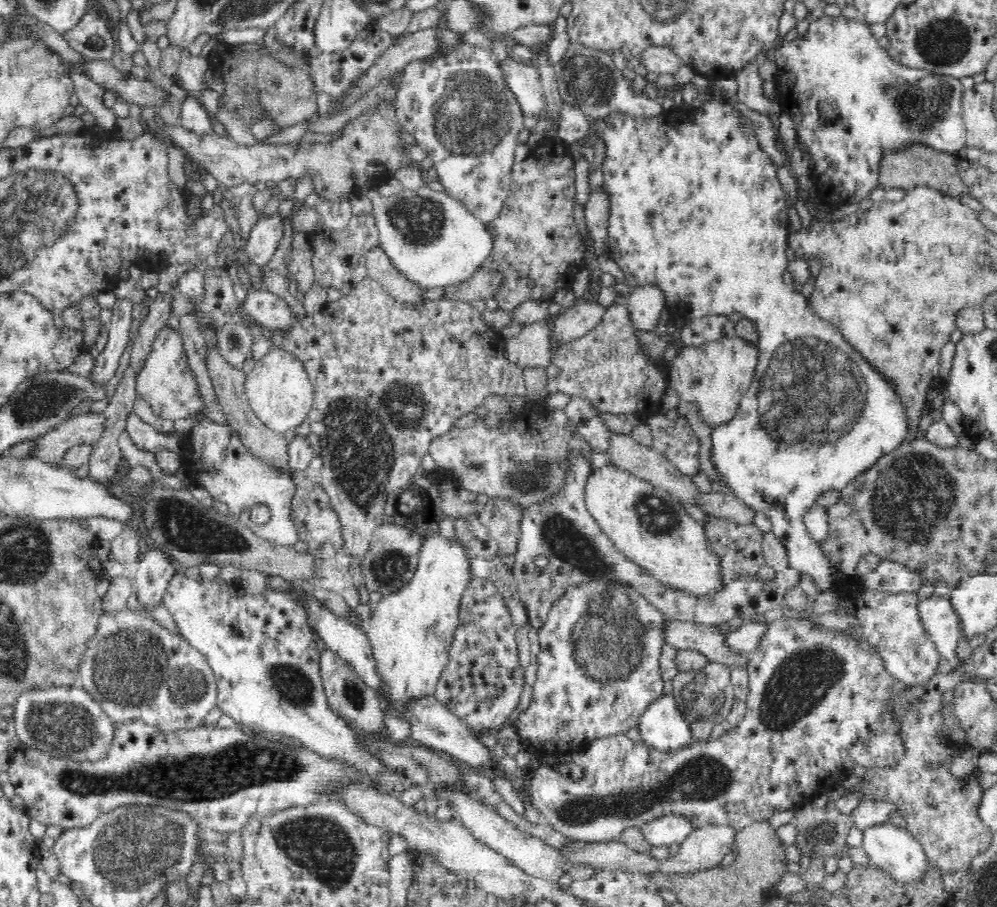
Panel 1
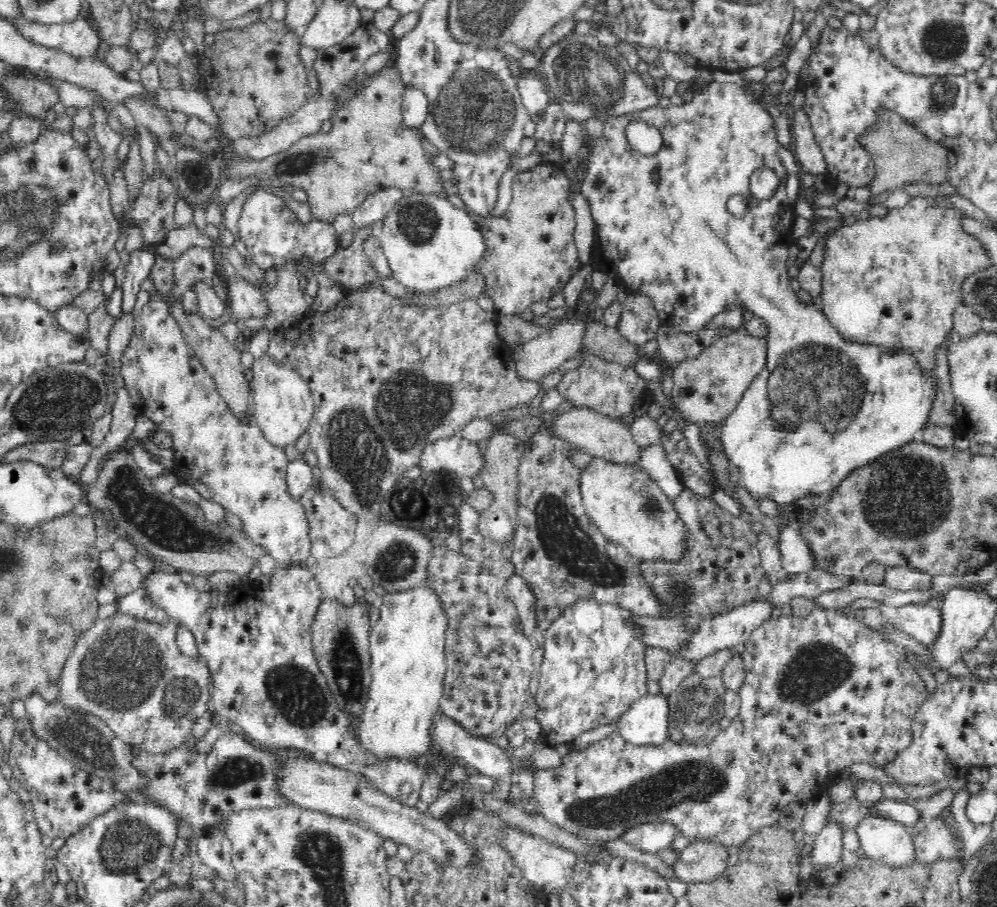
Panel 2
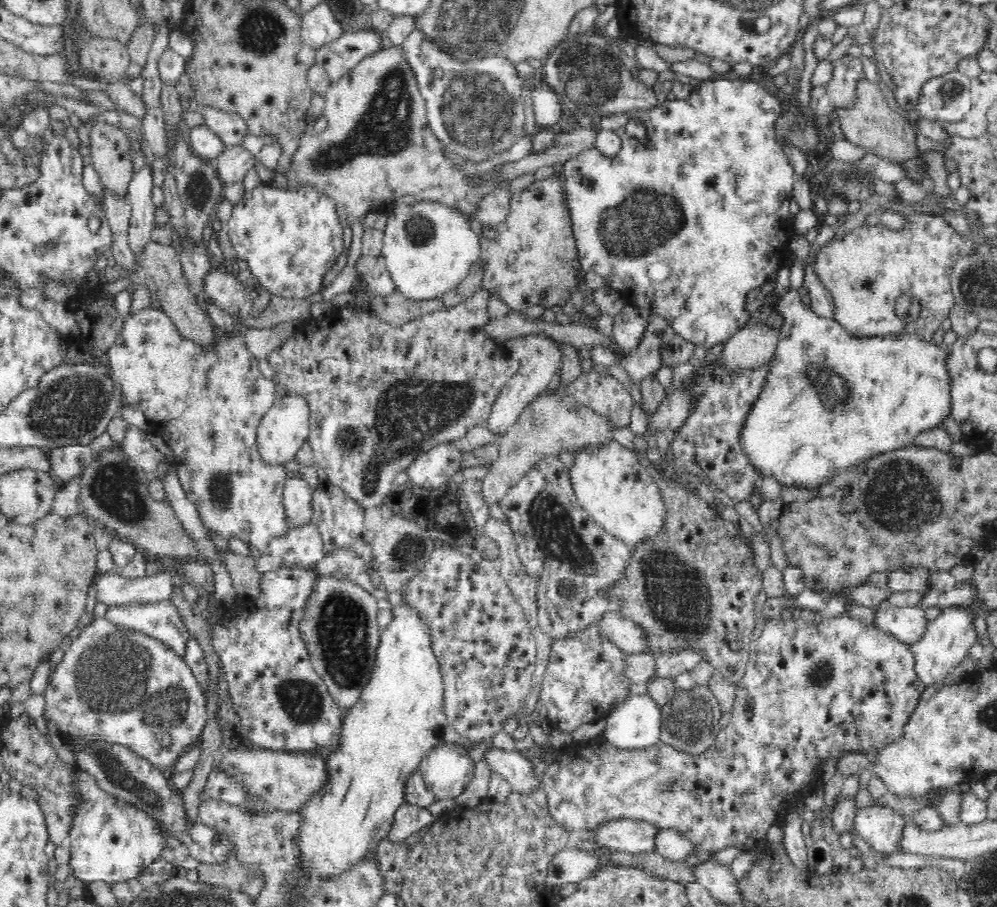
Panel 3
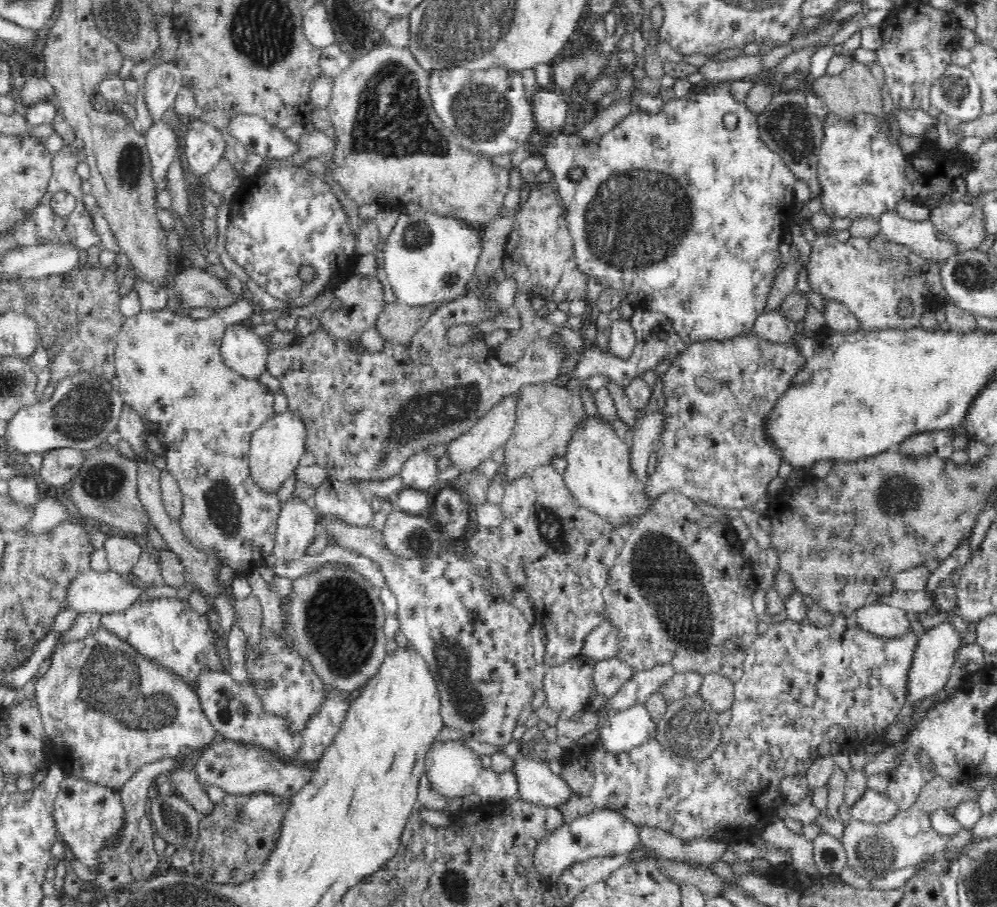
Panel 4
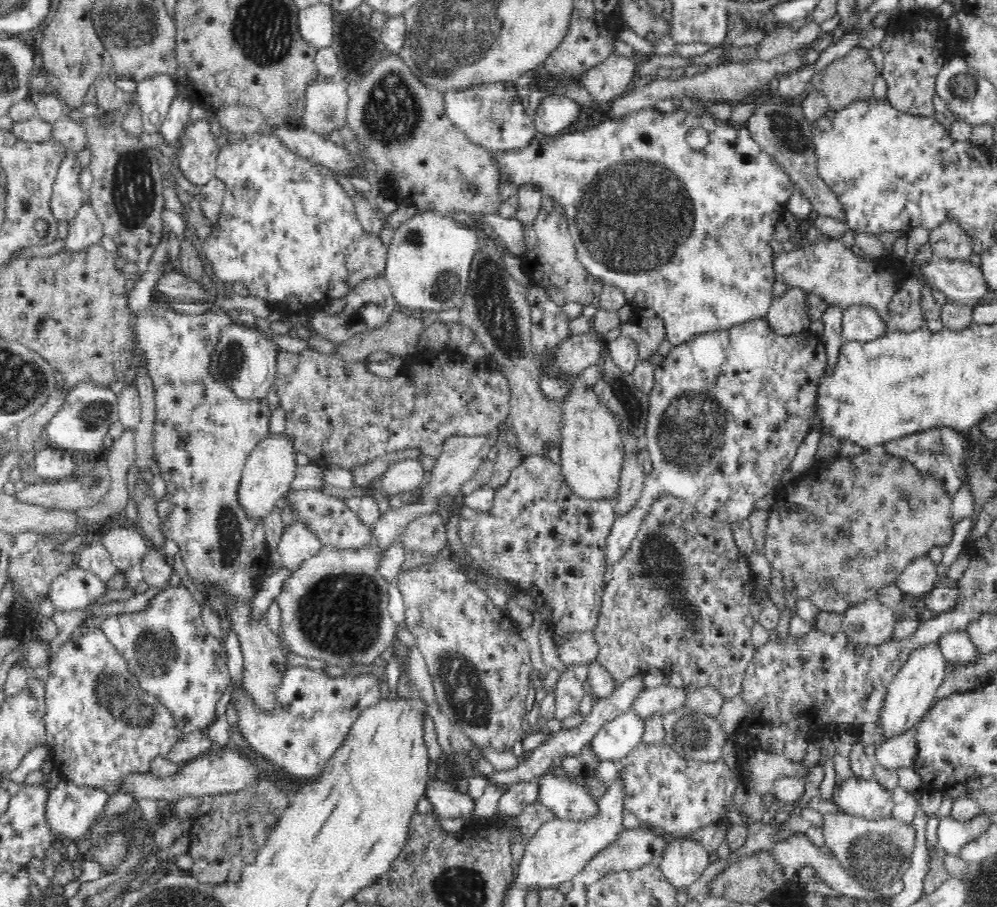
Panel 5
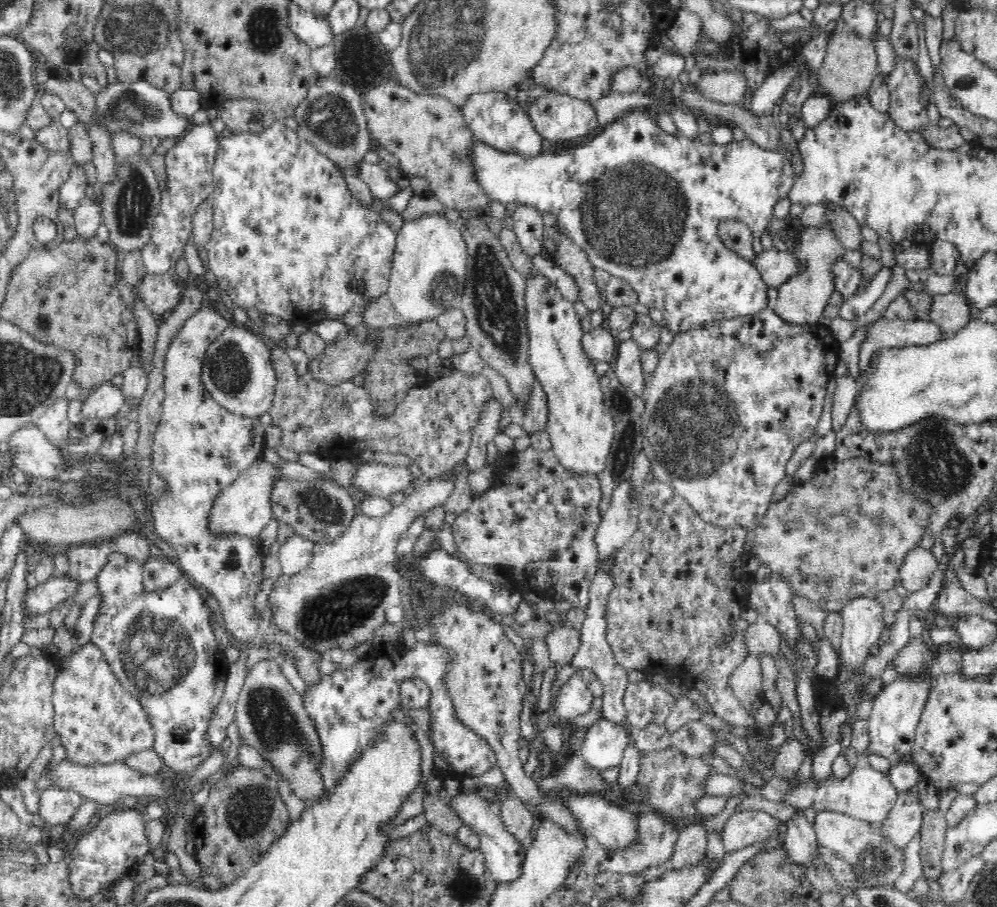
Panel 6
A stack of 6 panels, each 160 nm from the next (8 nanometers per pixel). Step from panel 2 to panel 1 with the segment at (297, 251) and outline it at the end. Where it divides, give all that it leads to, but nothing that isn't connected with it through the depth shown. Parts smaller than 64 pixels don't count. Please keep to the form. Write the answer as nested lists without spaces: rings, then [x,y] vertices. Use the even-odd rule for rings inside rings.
[[[278,213],[260,217],[254,224],[246,244],[253,265],[266,266],[282,242],[284,222]]]

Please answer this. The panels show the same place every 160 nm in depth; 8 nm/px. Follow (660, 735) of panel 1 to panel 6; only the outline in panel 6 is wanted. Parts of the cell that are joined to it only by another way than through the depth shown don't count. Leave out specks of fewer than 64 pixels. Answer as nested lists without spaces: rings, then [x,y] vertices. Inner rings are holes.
[[[603,718],[588,728],[578,753],[582,754],[584,762],[588,762],[595,769],[605,771],[620,764],[628,744],[628,728]]]

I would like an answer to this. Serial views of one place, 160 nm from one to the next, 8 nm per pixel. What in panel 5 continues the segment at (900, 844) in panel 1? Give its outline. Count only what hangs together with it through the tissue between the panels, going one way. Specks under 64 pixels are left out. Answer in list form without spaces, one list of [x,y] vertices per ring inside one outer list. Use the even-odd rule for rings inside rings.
[[[852,776],[847,778],[841,786],[835,790],[832,801],[838,806],[841,812],[852,816],[861,816],[862,819],[876,820],[890,817],[894,800],[890,791],[881,788],[872,776],[866,780]]]

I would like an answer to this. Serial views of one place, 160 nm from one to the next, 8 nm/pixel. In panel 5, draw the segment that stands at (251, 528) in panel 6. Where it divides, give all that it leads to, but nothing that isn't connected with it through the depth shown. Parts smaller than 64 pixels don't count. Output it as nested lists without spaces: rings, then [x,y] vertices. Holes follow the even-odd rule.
[[[288,431],[271,434],[268,432],[252,448],[248,456],[238,488],[238,499],[245,506],[249,516],[265,520],[283,494],[290,490],[290,482],[296,472],[296,449],[294,439]]]

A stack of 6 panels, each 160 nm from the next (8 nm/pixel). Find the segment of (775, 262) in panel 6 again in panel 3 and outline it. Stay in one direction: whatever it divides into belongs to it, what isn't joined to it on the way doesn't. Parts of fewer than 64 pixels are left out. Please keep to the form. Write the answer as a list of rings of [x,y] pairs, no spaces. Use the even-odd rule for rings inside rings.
[[[922,212],[902,215],[902,218],[905,221],[900,230],[884,227],[882,223],[876,226],[865,224],[850,230],[843,239],[833,238],[815,256],[812,266],[822,284],[830,291],[834,303],[833,320],[856,339],[918,336],[922,342],[930,342],[955,305],[950,280],[952,268],[962,256],[979,254],[972,240],[958,234],[940,216]],[[902,296],[914,296],[914,300],[918,300],[918,316],[914,316],[914,320],[902,320],[902,316],[896,316],[896,300],[902,300]]]

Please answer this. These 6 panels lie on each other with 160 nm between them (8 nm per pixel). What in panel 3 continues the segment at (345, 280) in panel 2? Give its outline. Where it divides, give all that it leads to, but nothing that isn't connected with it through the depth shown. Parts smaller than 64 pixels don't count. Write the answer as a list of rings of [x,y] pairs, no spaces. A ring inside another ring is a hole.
[[[380,256],[361,257],[356,262],[356,276],[366,282],[372,295],[389,295],[396,290],[391,274],[387,272]]]

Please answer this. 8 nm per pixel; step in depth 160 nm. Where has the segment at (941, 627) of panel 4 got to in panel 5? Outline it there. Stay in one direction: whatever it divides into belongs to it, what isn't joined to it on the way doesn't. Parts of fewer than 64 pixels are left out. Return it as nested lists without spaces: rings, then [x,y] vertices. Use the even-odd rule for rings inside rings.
[[[939,643],[925,645],[909,655],[907,662],[902,665],[893,682],[889,684],[888,696],[884,700],[884,708],[878,722],[884,738],[906,730],[928,712],[930,701],[947,674],[946,662]]]

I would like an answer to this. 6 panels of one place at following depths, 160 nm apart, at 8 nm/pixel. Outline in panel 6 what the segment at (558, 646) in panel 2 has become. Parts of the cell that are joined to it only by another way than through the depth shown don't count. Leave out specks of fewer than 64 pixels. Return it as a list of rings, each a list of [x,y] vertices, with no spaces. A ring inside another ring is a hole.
[[[573,674],[560,687],[552,715],[558,722],[566,722],[587,712],[591,708],[593,698],[587,682],[582,677]]]

